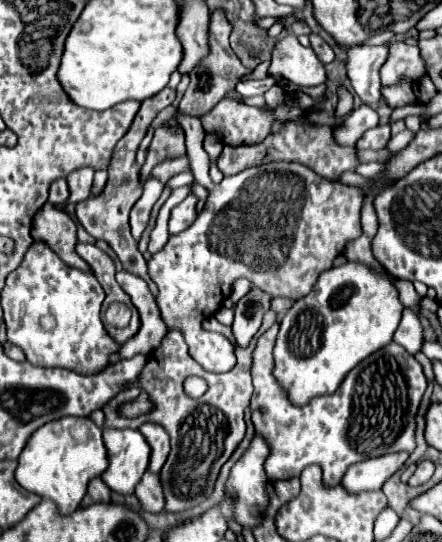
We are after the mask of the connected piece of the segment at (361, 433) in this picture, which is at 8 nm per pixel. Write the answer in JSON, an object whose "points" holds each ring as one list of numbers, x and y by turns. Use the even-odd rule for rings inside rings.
{"points":[[278,324,258,338,252,356,254,394,250,400,254,428,270,444,270,456,264,464,270,480,298,478,304,466,320,464,324,470,322,484,332,488,340,482,346,468,356,462,390,452,412,452,416,448,414,416,426,390,426,376,422,364,400,344,392,342,388,348,380,348,380,352,368,356,364,364,348,372,344,384,332,396,320,396,296,408,272,378,272,348,276,334]]}

